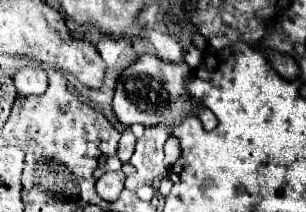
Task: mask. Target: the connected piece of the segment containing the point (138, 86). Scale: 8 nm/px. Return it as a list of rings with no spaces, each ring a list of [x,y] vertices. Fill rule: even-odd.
[[[140,56],[138,62],[128,66],[118,78],[118,86],[116,86],[116,94],[114,94],[116,118],[124,126],[166,124],[166,126],[174,128],[176,124],[180,124],[182,116],[196,114],[196,116],[200,116],[204,130],[212,130],[218,124],[216,116],[208,108],[196,106],[192,102],[190,94],[186,92],[186,80],[190,78],[190,74],[192,74],[192,68],[188,64],[182,64],[182,62],[172,64],[172,62],[164,62],[156,56]]]

